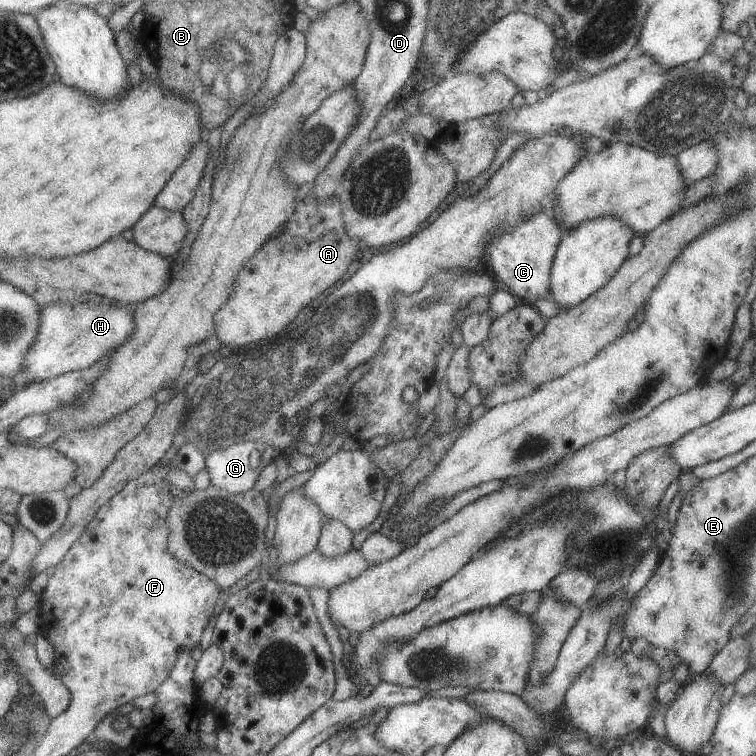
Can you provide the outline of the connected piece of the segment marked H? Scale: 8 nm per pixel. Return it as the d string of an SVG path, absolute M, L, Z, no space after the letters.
M53 302L39 308L39 324L33 344L21 358L20 380L25 383L50 380L67 372L89 368L125 342L133 332L133 316L128 306L89 302Z

